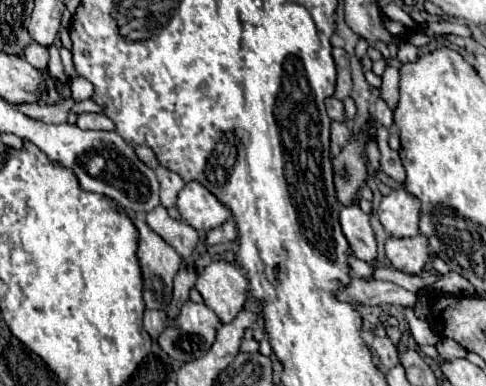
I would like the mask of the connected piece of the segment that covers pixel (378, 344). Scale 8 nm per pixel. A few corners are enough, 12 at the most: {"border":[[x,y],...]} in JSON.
{"border":[[373,337],[371,349],[383,369],[399,365],[389,337]]}

